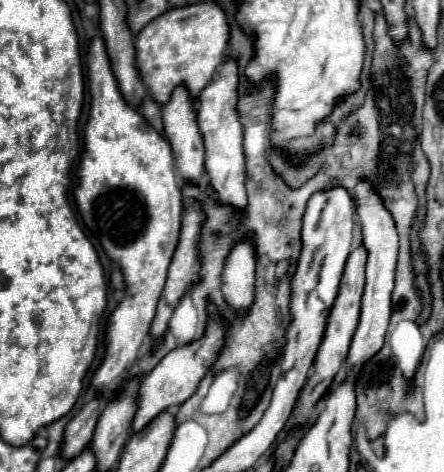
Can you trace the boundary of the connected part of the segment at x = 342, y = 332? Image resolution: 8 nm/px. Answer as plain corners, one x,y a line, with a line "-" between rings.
360,244
358,248
352,250
352,256
348,256
348,268
344,270
344,280
340,284
340,296
336,298
336,304
332,306
332,316
328,316
328,328
324,332
324,340
320,344
320,352
316,354
314,360
314,374
308,378
306,386
300,392
300,400
298,400
298,412
294,412
294,426
306,426
308,420
314,414
314,408
318,404
318,400
324,396
324,392
328,392
328,388
334,382
336,372
340,370
342,362
348,356
348,348
354,336
354,330
358,326
358,318
360,318
360,300
364,294
364,266
366,266
366,248

